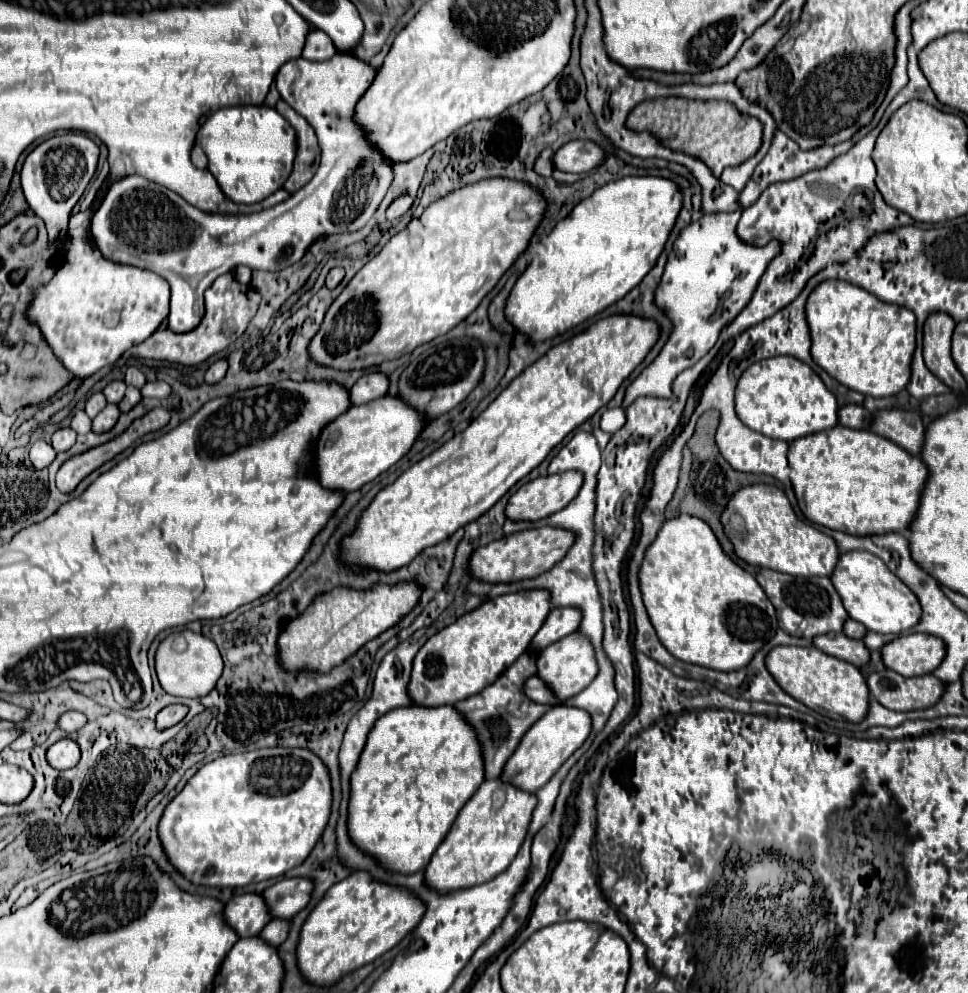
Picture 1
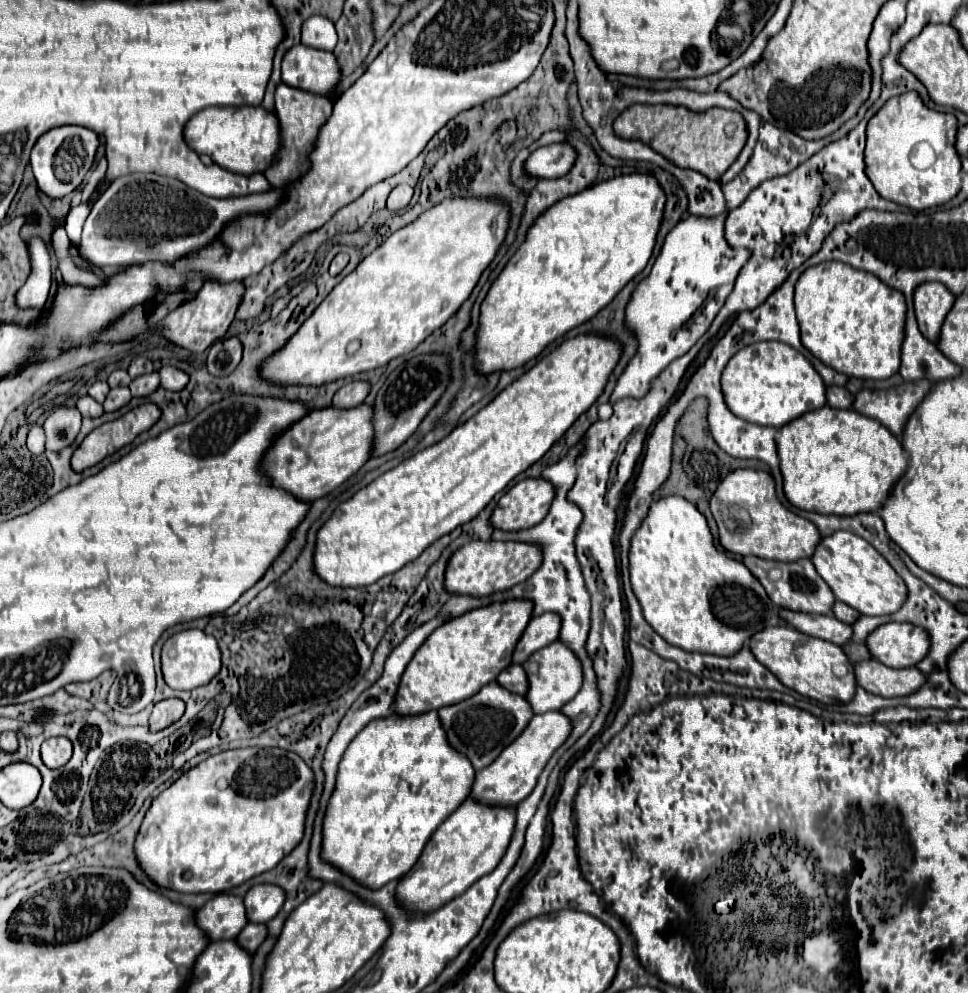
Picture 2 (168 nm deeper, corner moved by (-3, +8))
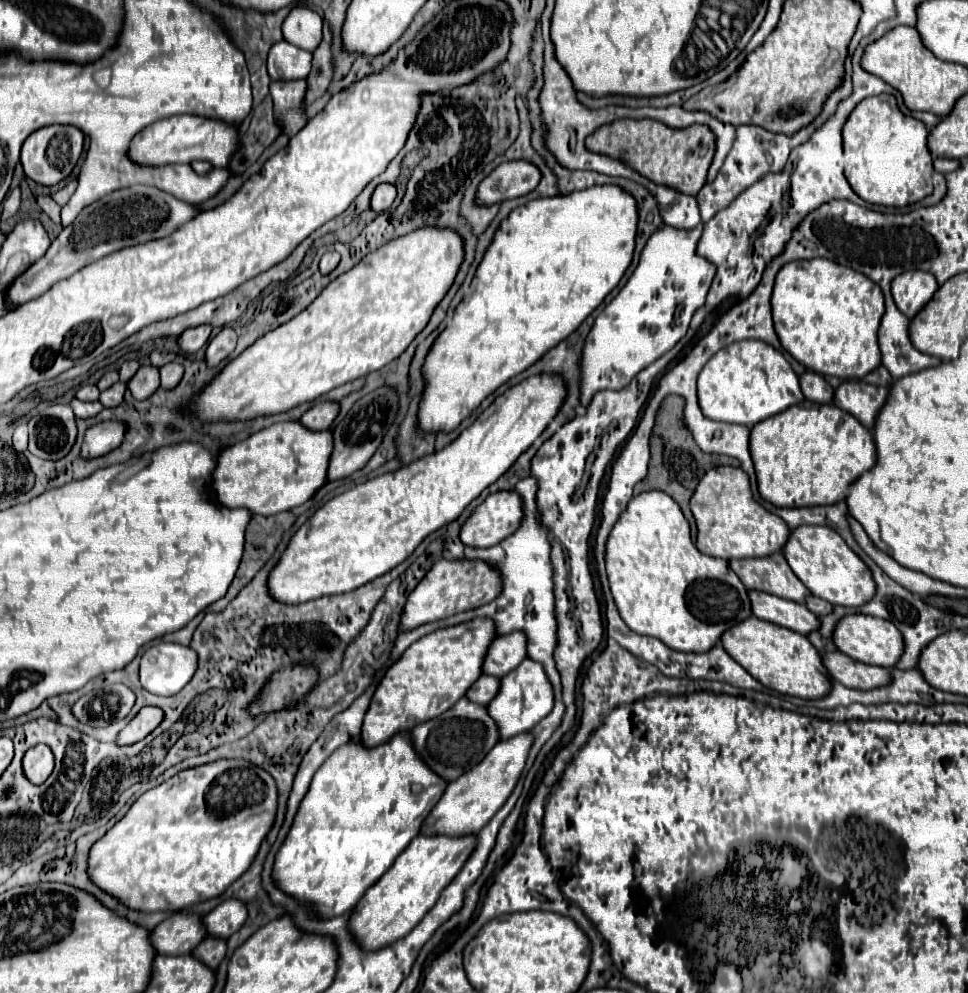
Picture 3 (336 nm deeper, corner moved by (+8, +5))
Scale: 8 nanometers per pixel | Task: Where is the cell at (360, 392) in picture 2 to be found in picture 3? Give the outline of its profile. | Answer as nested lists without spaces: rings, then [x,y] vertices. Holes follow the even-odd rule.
[[[321,402],[321,404],[315,404],[313,408],[309,408],[309,410],[299,418],[299,422],[301,422],[305,428],[313,430],[313,432],[327,430],[327,428],[333,424],[337,412],[339,412],[339,406],[337,406],[335,402]]]

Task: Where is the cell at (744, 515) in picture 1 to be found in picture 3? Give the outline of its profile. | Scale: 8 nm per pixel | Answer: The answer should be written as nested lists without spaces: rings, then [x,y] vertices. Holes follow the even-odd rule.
[[[717,466],[705,472],[691,496],[691,512],[697,524],[697,550],[723,560],[773,554],[783,548],[789,536],[789,526],[753,500],[747,474],[733,466]]]

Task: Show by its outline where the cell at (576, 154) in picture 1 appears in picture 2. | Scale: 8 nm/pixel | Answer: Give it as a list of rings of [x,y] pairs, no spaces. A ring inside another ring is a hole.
[[[552,143],[546,147],[536,149],[528,161],[526,171],[540,179],[556,179],[570,171],[576,159],[576,149],[570,143]]]

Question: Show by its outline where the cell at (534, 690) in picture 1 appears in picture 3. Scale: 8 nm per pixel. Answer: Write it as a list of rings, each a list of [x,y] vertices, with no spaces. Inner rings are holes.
[[[479,676],[479,680],[467,690],[467,698],[475,704],[481,704],[481,706],[487,706],[495,694],[499,692],[499,678],[493,678],[493,676]]]

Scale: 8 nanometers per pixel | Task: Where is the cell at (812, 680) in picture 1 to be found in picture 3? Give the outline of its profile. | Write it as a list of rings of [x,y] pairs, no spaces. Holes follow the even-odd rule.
[[[751,616],[747,618],[747,622],[731,626],[731,630],[723,634],[721,644],[727,650],[727,654],[735,662],[739,662],[755,680],[759,680],[763,686],[775,692],[813,700],[823,698],[831,688],[831,678],[823,668],[821,656],[815,650],[815,646],[807,640],[807,636],[795,634],[791,630]]]

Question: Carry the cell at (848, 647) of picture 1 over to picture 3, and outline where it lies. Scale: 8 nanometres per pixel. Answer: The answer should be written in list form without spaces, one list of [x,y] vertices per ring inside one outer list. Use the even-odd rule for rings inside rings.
[[[747,590],[751,598],[751,608],[755,616],[799,634],[809,634],[819,628],[819,618],[807,610],[805,604],[797,604],[785,598],[775,598],[771,594],[759,594],[757,590]]]

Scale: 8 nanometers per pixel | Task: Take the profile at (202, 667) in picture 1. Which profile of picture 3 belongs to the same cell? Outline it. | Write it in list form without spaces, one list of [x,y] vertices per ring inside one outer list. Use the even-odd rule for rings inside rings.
[[[155,644],[141,656],[139,682],[155,696],[175,696],[197,670],[197,654],[181,644]]]

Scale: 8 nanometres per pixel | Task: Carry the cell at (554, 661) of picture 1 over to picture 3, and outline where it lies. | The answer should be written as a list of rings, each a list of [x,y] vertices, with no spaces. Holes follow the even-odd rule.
[[[525,658],[513,672],[509,672],[501,684],[499,694],[491,704],[487,704],[487,714],[495,718],[495,724],[499,726],[499,740],[509,740],[517,734],[529,732],[539,720],[543,720],[553,708],[553,688],[545,676],[545,670],[539,662],[533,662]]]

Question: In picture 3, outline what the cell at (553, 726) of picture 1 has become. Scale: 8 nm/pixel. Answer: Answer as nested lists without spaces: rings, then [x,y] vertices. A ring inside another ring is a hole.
[[[519,734],[517,738],[509,738],[505,742],[497,742],[495,748],[479,762],[479,766],[471,768],[467,774],[459,776],[455,782],[449,782],[443,796],[435,804],[429,818],[425,818],[421,832],[423,836],[471,836],[477,834],[503,806],[503,802],[513,792],[519,774],[525,768],[525,760],[531,748],[533,736]]]

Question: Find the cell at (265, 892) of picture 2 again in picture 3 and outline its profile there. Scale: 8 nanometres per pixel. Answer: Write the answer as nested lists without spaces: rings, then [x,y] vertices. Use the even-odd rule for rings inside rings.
[[[225,900],[203,916],[203,926],[207,926],[207,936],[229,938],[243,926],[245,918],[247,910],[239,900]]]

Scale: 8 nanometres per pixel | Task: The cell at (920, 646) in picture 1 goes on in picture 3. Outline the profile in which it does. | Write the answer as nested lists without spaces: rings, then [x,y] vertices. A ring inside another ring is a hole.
[[[849,614],[841,618],[835,624],[831,640],[839,652],[851,656],[853,660],[883,666],[883,668],[893,668],[899,656],[903,654],[903,640],[901,640],[899,630],[889,620],[881,620],[881,618],[867,616],[867,614]]]

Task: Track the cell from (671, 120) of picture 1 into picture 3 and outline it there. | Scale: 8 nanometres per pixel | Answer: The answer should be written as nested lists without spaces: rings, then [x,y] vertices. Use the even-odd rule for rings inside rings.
[[[617,120],[595,130],[593,136],[585,140],[585,146],[595,154],[621,158],[621,162],[627,162],[635,172],[647,176],[655,184],[671,186],[683,194],[695,196],[705,184],[707,170],[715,154],[715,136],[701,124],[673,130],[657,120]]]

